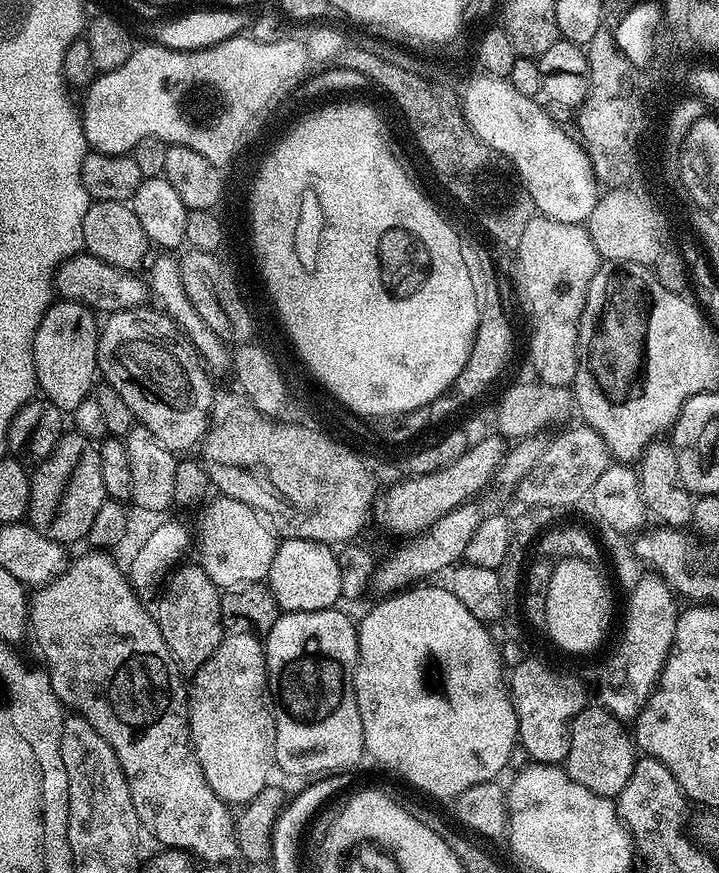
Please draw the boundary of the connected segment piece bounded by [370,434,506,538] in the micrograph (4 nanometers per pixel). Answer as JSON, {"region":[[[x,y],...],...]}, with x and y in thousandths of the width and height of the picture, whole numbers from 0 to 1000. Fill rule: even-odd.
{"region":[[[682,497],[673,505],[652,512],[648,520],[637,525],[637,529],[626,529],[626,534],[586,545],[567,545],[549,554],[538,556],[519,576],[516,595],[524,596],[537,608],[562,614],[556,616],[572,616],[594,609],[604,603],[604,598],[609,598],[609,593],[615,593],[615,589],[626,589],[626,584],[666,569],[686,553],[702,517],[704,511],[697,501]]]}

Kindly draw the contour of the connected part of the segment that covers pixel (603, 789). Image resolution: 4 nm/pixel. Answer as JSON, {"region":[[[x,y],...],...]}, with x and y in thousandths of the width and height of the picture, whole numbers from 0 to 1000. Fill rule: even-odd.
{"region":[[[823,804],[793,827],[793,859],[787,872],[790,889],[804,900],[812,900],[829,912],[861,913],[876,896],[876,887],[887,869],[887,858],[869,830],[833,805]]]}

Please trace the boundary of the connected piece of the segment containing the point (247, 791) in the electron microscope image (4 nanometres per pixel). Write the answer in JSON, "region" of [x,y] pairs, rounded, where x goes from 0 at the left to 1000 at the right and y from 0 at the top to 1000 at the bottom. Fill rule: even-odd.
{"region":[[[313,727],[303,745],[266,775],[259,805],[267,857],[281,877],[281,887],[287,887],[287,896],[292,896],[292,905],[318,923],[346,921],[364,904],[374,901],[373,888],[384,880],[384,817],[373,792],[373,764],[363,730]]]}

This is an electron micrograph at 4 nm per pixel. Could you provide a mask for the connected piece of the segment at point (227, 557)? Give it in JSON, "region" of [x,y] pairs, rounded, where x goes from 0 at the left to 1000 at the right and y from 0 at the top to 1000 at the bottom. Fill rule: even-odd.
{"region":[[[310,567],[303,573],[291,584],[284,596],[285,605],[278,612],[278,649],[292,658],[307,676],[371,666],[387,622],[384,609],[376,607],[369,592],[348,578]]]}

